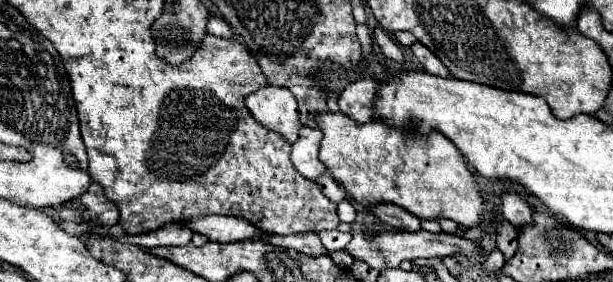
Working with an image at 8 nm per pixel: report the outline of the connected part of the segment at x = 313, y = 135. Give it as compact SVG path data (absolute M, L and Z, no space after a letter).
M302 128L300 130L300 138L292 144L292 164L308 180L318 180L322 176L322 172L326 170L326 166L318 158L320 142L322 142L322 132L318 128Z

